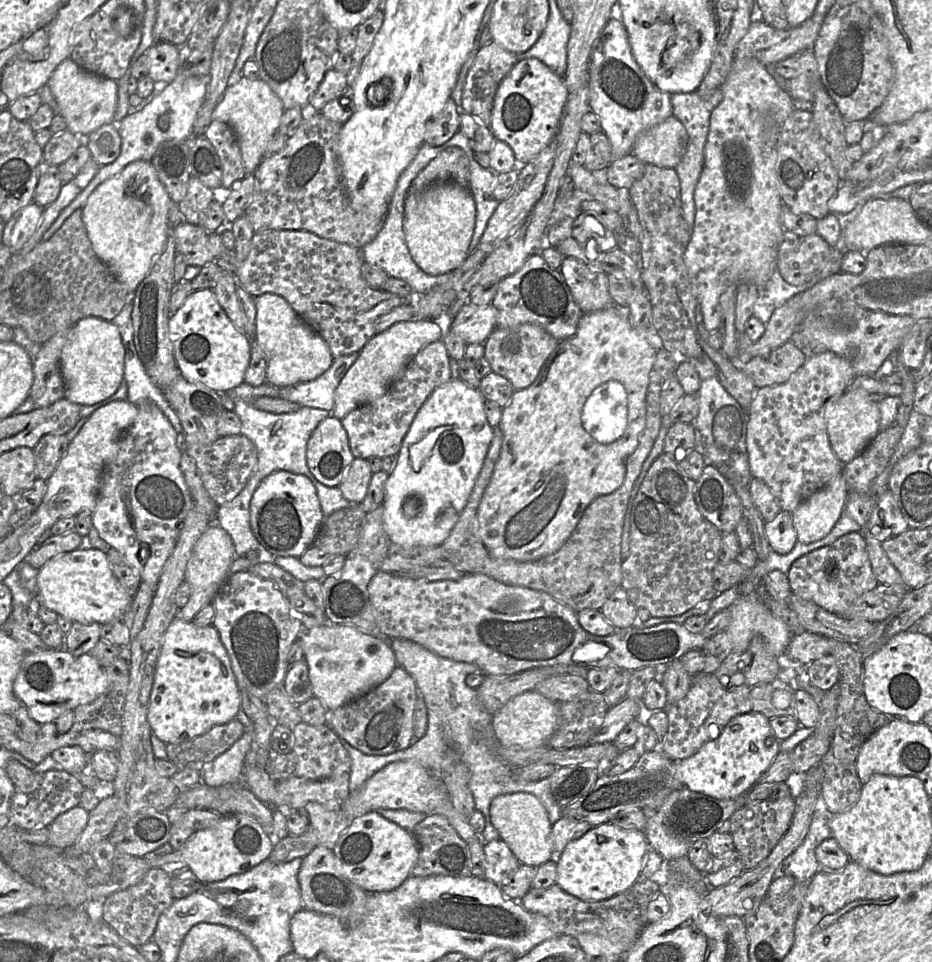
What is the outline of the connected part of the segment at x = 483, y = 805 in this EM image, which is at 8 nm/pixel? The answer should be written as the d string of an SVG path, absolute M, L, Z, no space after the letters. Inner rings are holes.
M391 639L389 645L394 652L397 665L404 669L415 681L419 695L423 696L427 711L428 711L428 727L425 735L420 739L415 739L414 742L406 749L387 755L367 755L354 748L345 741L342 741L351 759L351 775L350 775L350 792L358 790L369 778L375 773L394 762L414 760L423 764L432 772L437 774L444 781L444 774L454 772L456 763L463 763L469 771L468 786L471 790L475 809L480 811L485 817L485 828L481 834L483 842L489 842L500 838L498 830L494 827L490 819L490 804L493 798L500 794L509 794L516 792L526 792L533 794L545 807L549 821L554 824L562 816L562 807L554 800L551 790L550 781L544 778L537 781L520 781L515 779L513 769L517 766L512 766L502 760L494 753L487 745L477 739L477 734L480 731L485 731L491 728L491 714L485 711L477 699L476 688L469 687L466 682L466 676L470 673L482 673L480 668L472 663L459 662L444 657L440 657L429 651L423 646L405 639Z

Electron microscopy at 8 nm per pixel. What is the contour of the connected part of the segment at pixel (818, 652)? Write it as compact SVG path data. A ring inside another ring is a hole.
M803 632L792 637L784 656L808 665L816 659L829 655L829 652L829 638L815 633Z

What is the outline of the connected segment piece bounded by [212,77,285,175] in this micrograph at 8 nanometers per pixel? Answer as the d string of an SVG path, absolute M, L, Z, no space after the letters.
M244 77L228 86L217 104L212 119L226 123L235 133L247 175L253 175L261 163L268 143L278 131L284 111L281 99L266 82Z

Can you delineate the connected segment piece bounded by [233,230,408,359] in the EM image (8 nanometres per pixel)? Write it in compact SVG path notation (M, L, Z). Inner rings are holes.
M266 230L255 233L247 258L233 269L234 278L251 295L273 293L283 297L298 316L328 344L334 359L360 352L376 335L375 321L406 299L383 289L374 289L361 274L362 251L351 245L321 238L303 230Z

